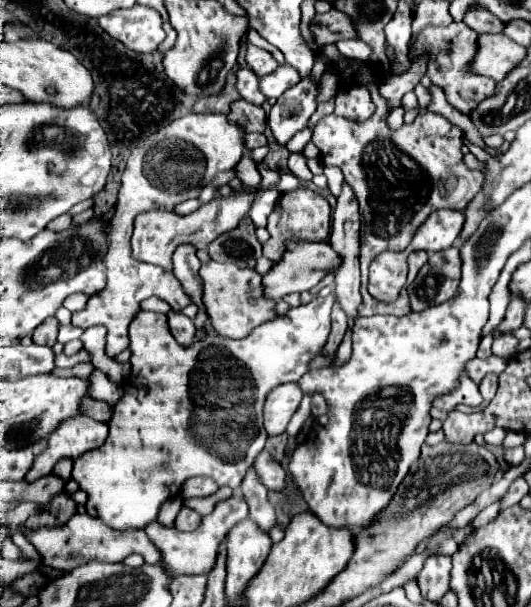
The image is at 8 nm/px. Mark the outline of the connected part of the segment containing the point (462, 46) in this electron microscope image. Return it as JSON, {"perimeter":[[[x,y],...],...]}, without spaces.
{"perimeter":[[[451,23],[447,27],[425,27],[417,35],[415,43],[409,47],[409,59],[421,55],[421,51],[429,55],[427,77],[433,85],[439,85],[443,89],[449,105],[453,105],[457,111],[465,115],[469,115],[469,111],[473,111],[473,107],[477,107],[481,99],[487,99],[489,95],[493,95],[493,91],[497,91],[497,81],[485,75],[477,75],[471,69],[471,63],[477,55],[477,39],[479,35],[465,23]]]}

